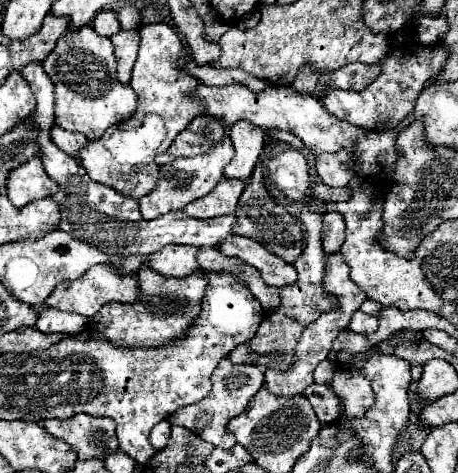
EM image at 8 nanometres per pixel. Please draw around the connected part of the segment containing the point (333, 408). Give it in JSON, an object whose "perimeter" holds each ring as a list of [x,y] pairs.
{"perimeter":[[[327,384],[307,386],[305,396],[309,398],[309,402],[321,422],[331,424],[337,418],[341,418],[341,406],[339,406],[339,400],[335,398],[331,386],[327,386]]]}

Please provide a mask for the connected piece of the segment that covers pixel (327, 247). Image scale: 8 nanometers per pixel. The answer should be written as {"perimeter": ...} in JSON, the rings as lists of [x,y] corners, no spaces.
{"perimeter":[[[327,212],[323,216],[323,250],[333,254],[341,248],[345,240],[345,222],[339,212]]]}

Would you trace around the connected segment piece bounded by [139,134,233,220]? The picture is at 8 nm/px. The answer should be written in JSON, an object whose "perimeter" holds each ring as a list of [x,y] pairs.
{"perimeter":[[[225,134],[221,138],[221,142],[217,142],[217,146],[211,148],[207,154],[195,156],[195,158],[177,158],[171,164],[163,166],[161,178],[159,178],[155,190],[151,194],[143,196],[139,202],[143,218],[145,220],[159,218],[161,214],[167,214],[177,208],[185,208],[189,202],[209,194],[217,186],[217,182],[223,180],[223,166],[227,166],[231,162],[231,158],[233,158],[233,144],[231,144],[231,138]]]}

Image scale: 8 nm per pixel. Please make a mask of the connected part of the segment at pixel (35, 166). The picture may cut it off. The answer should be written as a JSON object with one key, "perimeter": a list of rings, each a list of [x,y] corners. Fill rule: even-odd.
{"perimeter":[[[39,156],[27,160],[23,166],[15,168],[9,174],[7,198],[17,208],[21,208],[21,206],[25,206],[33,200],[53,196],[55,190],[57,190],[57,184],[43,170],[43,164],[41,164]]]}

